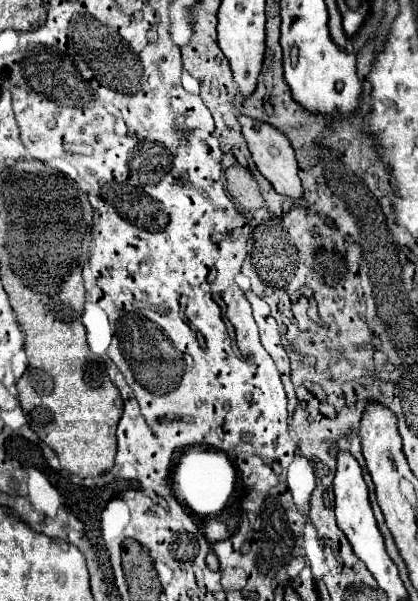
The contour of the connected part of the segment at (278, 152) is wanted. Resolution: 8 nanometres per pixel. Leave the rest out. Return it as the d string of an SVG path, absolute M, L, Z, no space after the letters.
M239 116L239 124L243 128L243 136L247 140L247 146L253 154L253 162L257 164L259 172L271 182L271 186L289 198L303 198L303 186L301 180L297 176L297 160L295 160L295 152L289 144L289 140L271 124L267 122L259 122L259 120L251 120L249 116Z

